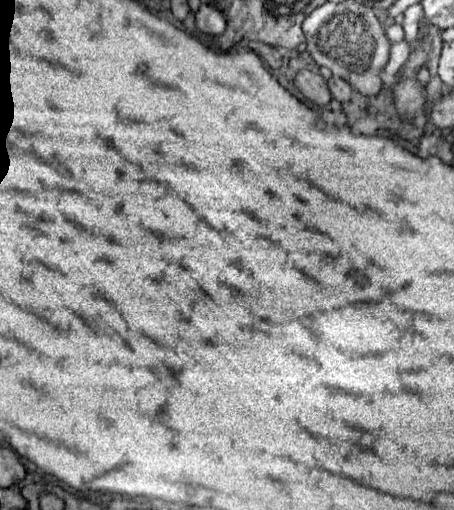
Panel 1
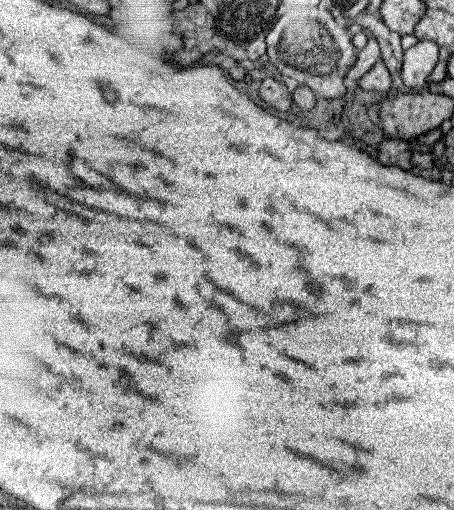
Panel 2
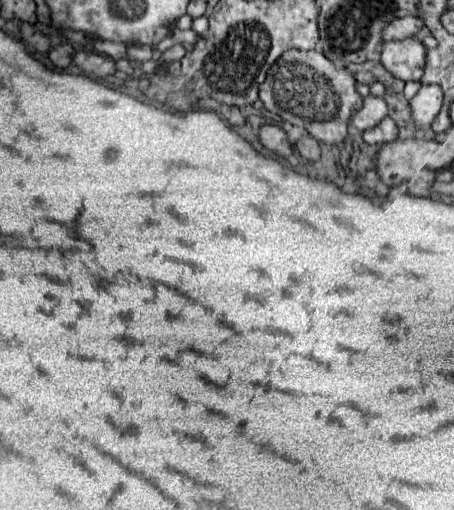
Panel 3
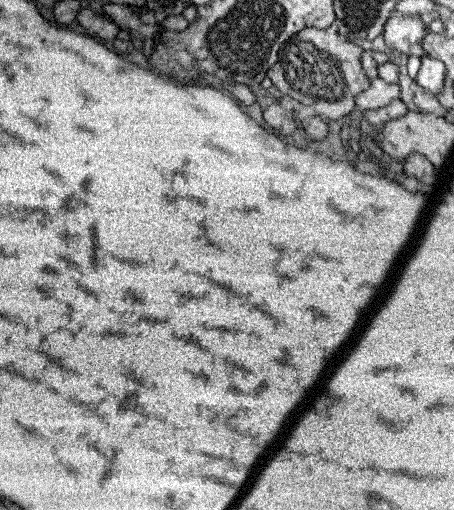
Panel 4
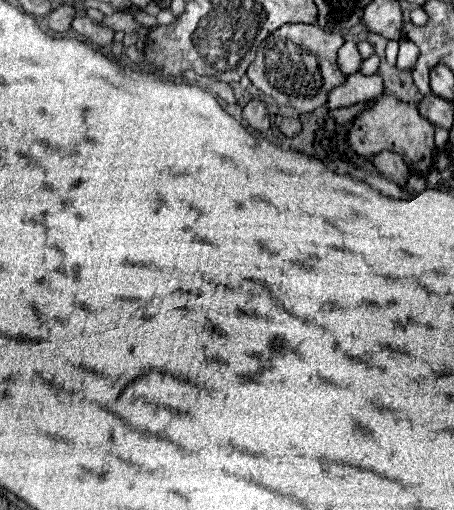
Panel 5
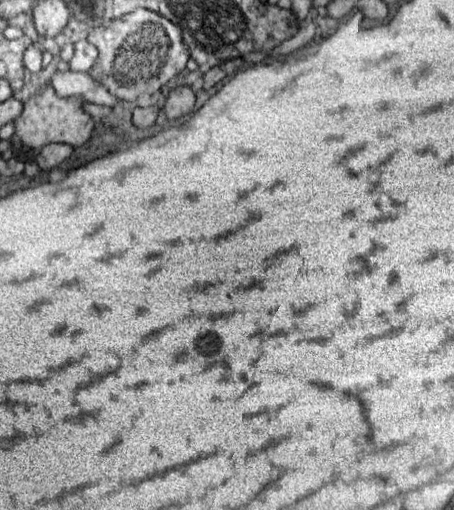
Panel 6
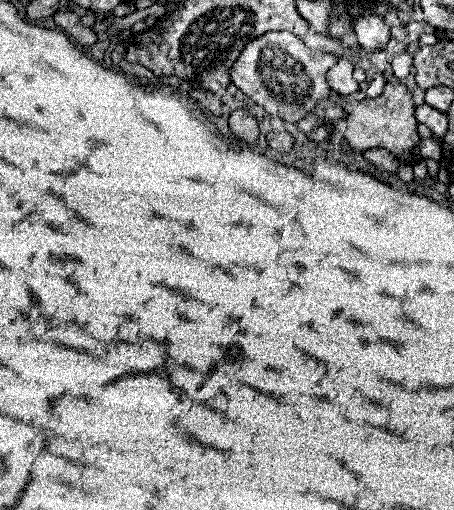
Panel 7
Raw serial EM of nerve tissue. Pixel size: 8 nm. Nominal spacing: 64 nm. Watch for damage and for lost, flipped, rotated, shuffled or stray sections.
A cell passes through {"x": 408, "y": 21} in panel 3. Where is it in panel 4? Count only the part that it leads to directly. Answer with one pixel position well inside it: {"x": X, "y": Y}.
{"x": 411, "y": 5}

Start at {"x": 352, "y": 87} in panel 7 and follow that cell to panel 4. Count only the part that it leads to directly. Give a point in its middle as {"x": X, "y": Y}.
{"x": 370, "y": 65}

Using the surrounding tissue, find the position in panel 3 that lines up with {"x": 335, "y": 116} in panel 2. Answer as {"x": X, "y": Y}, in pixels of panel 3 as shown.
{"x": 343, "y": 167}

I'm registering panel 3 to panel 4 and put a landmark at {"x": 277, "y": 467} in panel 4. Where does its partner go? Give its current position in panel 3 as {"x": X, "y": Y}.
{"x": 324, "y": 491}

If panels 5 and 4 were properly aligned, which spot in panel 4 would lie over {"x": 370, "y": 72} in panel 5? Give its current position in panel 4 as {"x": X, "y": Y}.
{"x": 392, "y": 81}

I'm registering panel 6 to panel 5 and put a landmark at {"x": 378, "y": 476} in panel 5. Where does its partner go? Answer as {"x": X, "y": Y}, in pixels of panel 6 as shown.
{"x": 117, "y": 473}

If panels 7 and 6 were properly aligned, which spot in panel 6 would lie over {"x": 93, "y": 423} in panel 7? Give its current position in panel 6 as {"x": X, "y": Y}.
{"x": 326, "y": 423}

